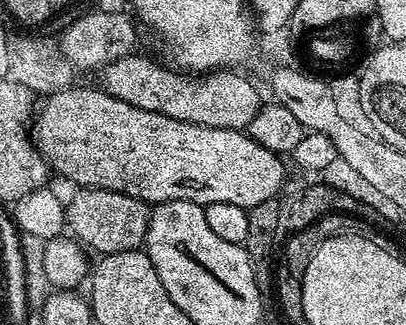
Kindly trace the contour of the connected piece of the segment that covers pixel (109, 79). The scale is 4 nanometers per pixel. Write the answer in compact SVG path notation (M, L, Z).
M139 52L126 54L124 58L113 60L103 67L102 89L117 100L125 100L125 104L145 108L145 112L157 112L173 120L185 120L201 124L205 128L246 131L253 116L257 116L261 99L255 91L254 84L245 75L239 74L243 72L224 68L192 76L175 68L166 70L151 58L142 58L141 54Z

